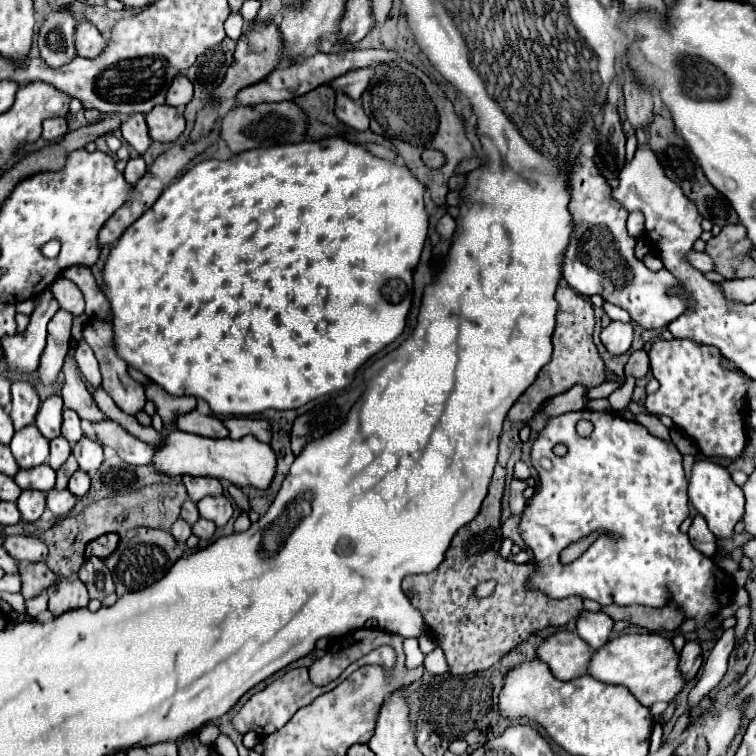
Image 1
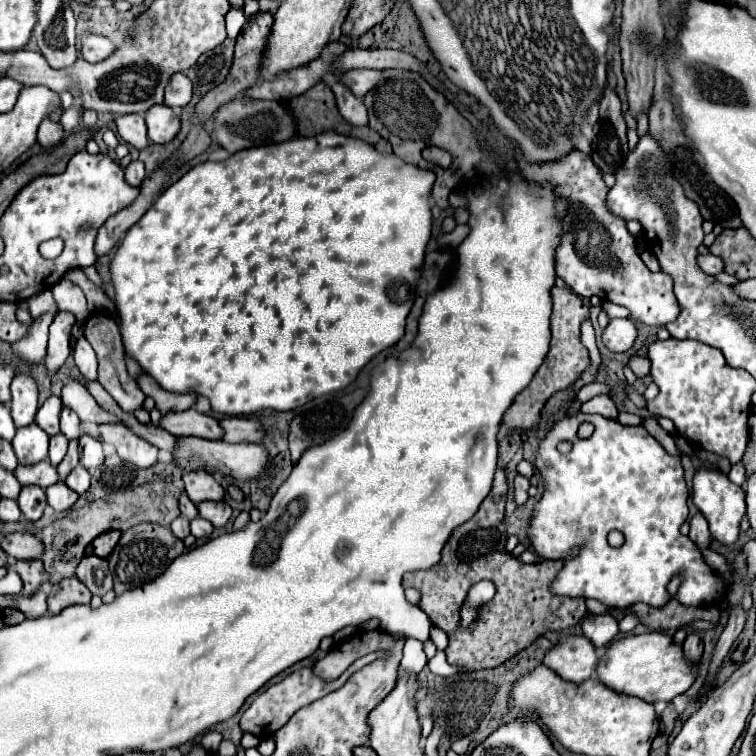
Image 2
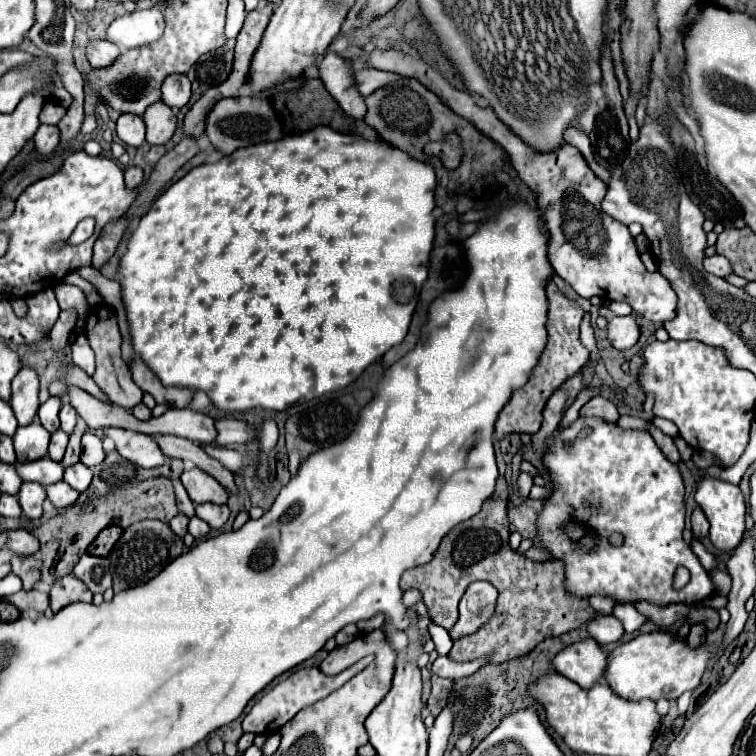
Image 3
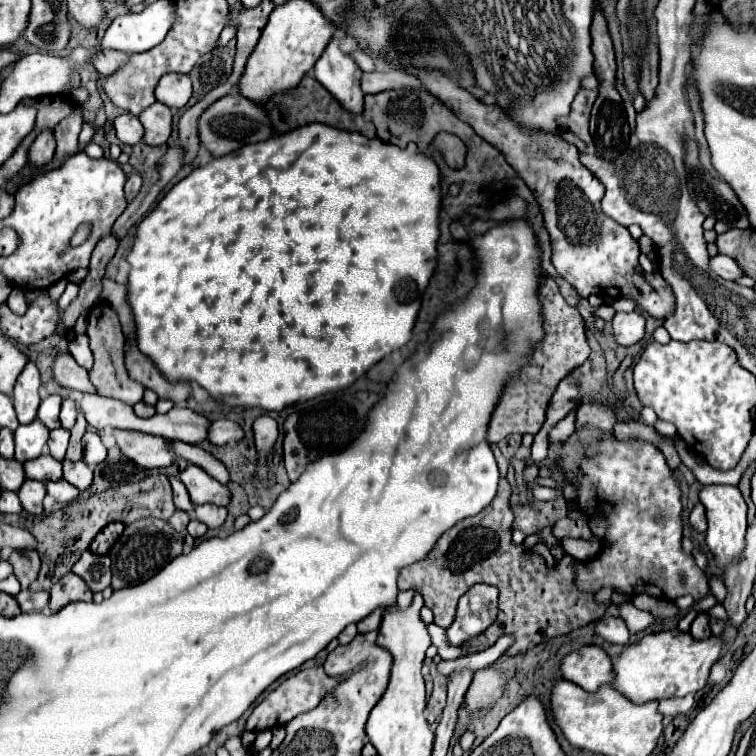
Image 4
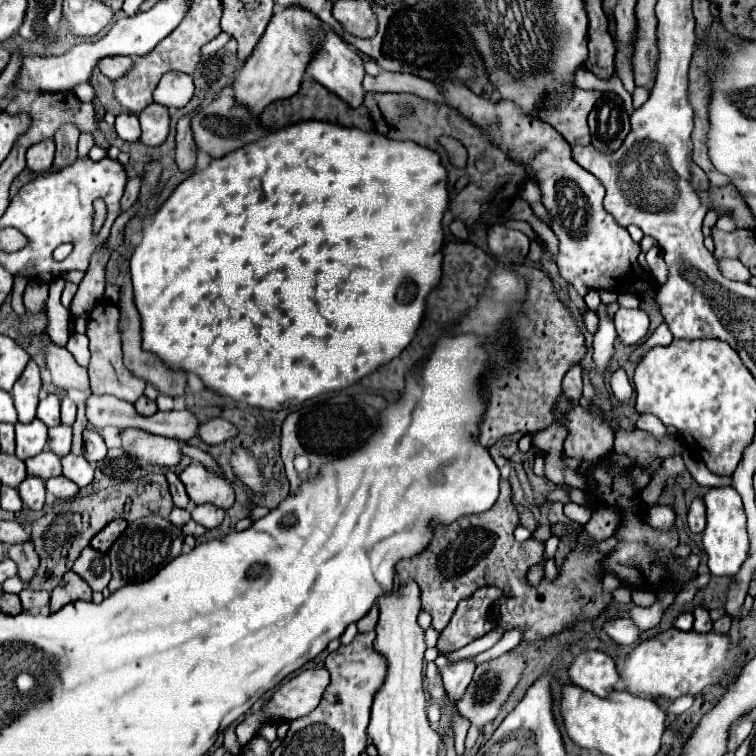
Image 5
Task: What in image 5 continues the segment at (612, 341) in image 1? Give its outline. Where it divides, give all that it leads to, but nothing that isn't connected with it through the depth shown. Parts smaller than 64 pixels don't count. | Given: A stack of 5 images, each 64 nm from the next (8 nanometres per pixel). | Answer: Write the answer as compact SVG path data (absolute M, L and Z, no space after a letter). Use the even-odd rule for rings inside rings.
M620 308L614 314L614 324L624 344L638 344L648 334L650 318L642 308L634 308L634 310Z

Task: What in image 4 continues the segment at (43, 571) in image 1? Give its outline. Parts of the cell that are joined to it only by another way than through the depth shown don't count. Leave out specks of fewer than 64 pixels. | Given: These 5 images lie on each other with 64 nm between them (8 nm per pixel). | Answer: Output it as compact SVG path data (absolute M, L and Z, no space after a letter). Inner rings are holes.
M24 550L24 552L12 552L10 562L14 566L14 576L20 580L22 588L28 588L30 582L36 580L38 570L40 570L40 556L34 550Z

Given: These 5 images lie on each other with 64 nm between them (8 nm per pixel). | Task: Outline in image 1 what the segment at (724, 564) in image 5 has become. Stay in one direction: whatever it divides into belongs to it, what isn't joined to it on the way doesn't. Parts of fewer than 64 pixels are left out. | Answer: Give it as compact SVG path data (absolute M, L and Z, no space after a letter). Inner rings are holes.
M708 460L696 462L692 468L690 484L688 484L688 496L690 496L690 502L694 504L694 508L706 518L708 528L716 538L734 536L734 526L744 514L744 494L742 494L742 488L732 482L726 468L714 464L714 462L708 462Z

